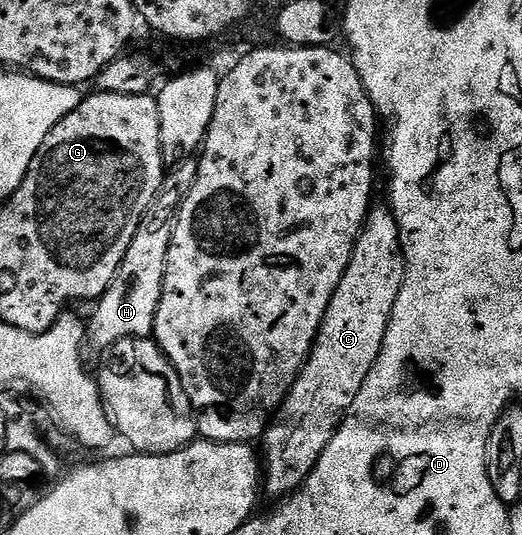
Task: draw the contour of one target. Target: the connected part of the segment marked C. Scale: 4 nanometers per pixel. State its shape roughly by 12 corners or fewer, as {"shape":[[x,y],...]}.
{"shape":[[370,208],[313,349],[260,438],[263,489],[297,492],[383,347],[405,278]]}

